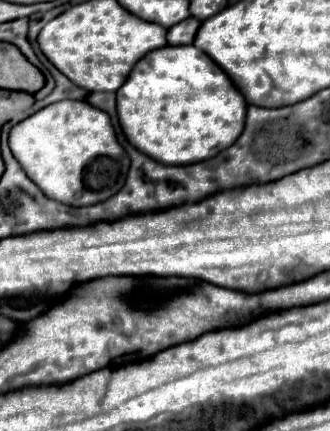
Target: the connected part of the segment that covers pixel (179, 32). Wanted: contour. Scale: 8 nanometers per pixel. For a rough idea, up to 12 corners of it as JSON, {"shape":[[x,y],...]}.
{"shape":[[194,16],[168,30],[168,44],[192,44],[200,28]]}

